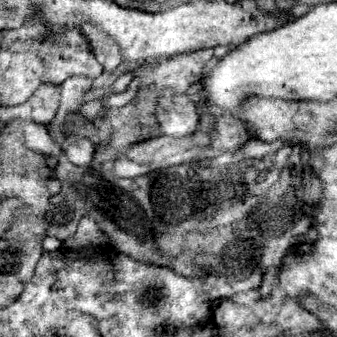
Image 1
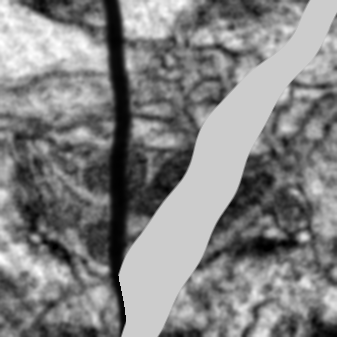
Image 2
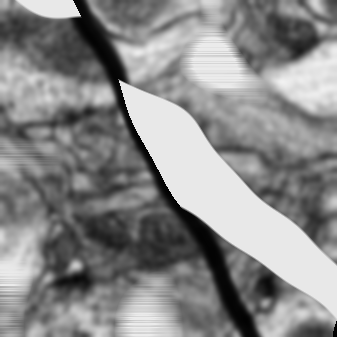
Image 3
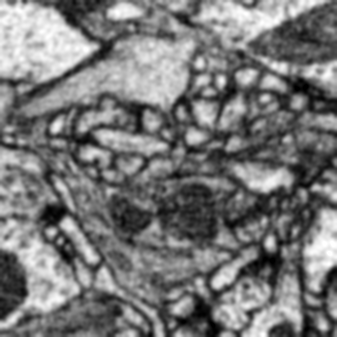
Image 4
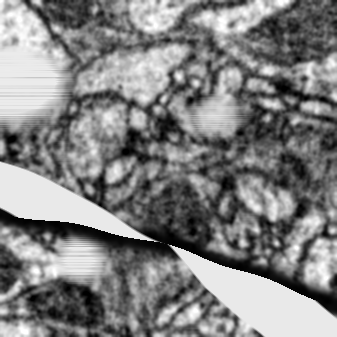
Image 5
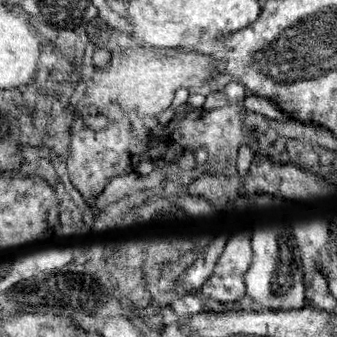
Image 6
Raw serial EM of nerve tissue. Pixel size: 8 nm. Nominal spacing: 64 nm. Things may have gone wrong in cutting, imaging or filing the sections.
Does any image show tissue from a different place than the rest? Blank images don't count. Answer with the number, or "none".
none

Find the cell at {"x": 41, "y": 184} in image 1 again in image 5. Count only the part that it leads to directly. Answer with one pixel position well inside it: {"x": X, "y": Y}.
{"x": 329, "y": 255}

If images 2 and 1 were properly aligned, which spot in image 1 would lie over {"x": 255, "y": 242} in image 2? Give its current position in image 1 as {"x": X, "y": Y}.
{"x": 95, "y": 248}

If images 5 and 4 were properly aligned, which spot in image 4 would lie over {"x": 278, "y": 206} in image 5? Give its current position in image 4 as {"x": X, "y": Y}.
{"x": 294, "y": 179}

